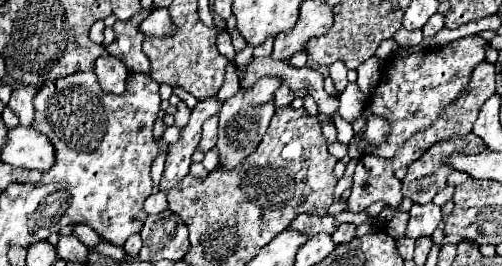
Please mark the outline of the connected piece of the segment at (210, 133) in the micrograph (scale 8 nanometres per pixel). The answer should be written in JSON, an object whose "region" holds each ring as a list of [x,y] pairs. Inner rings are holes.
{"region":[[[217,114],[203,124],[203,138],[199,142],[201,150],[207,152],[207,150],[211,150],[215,146],[215,142],[217,142],[217,126],[219,126],[219,116]]]}

